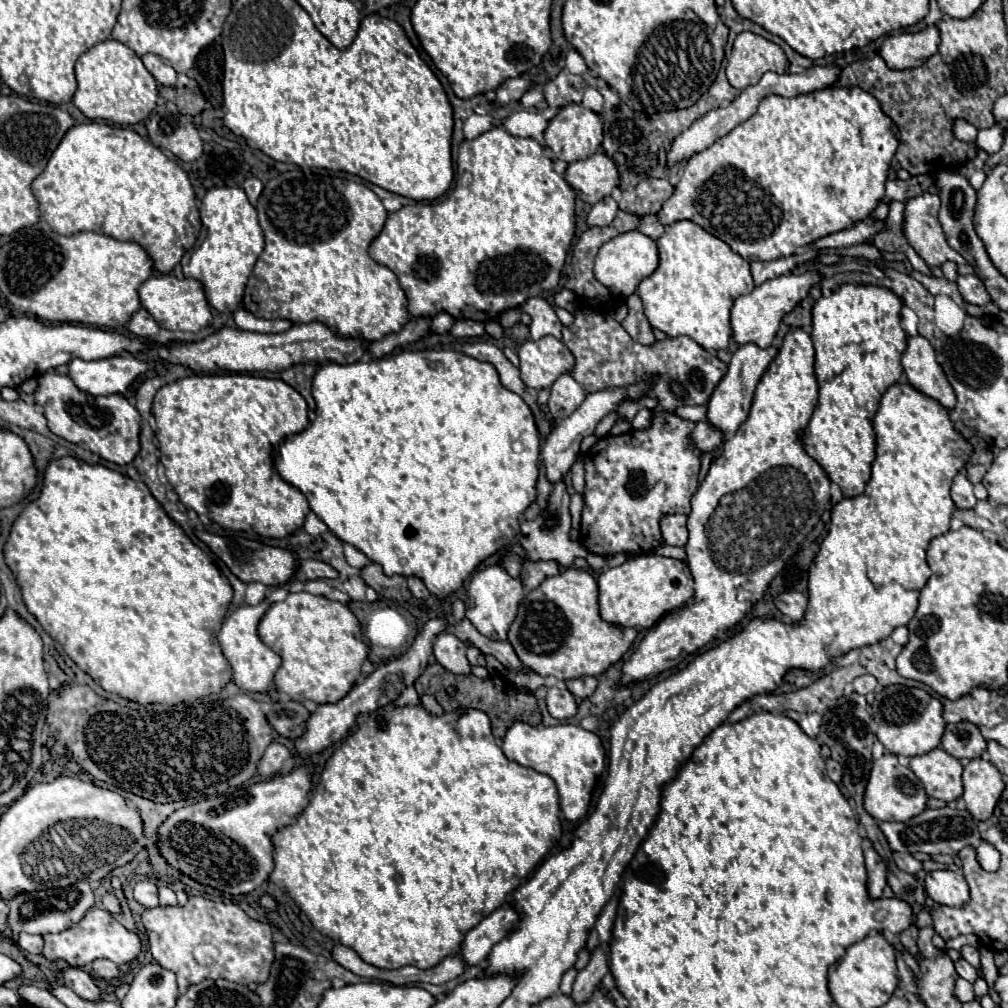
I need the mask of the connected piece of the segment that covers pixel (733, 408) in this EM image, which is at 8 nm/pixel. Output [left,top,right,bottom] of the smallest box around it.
[708,344,776,434]

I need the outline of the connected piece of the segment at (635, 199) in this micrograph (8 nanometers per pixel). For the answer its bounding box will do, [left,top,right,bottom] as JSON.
[618,178,674,216]

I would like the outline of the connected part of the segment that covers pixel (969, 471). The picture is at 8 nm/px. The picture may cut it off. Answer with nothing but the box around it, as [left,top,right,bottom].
[964,464,986,484]

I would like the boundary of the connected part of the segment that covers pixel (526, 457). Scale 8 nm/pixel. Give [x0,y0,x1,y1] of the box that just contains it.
[276,350,540,600]

